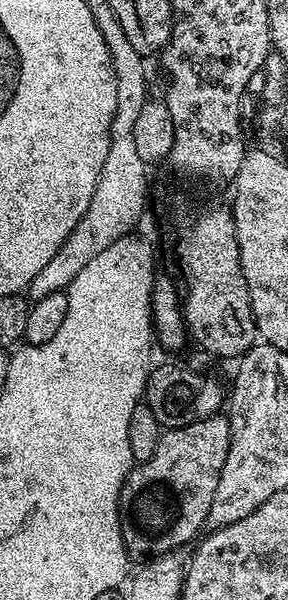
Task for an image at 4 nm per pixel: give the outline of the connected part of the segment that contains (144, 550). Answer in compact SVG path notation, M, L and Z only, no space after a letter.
M218 413L209 419L197 419L194 423L168 428L162 434L152 457L134 466L121 490L121 532L130 560L148 561L176 552L181 549L177 547L184 543L192 544L202 534L201 527L206 526L208 510L211 509L218 488L228 447L229 420L224 414Z

